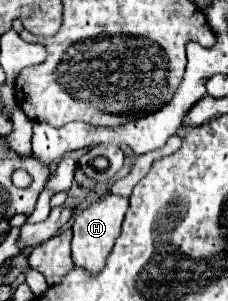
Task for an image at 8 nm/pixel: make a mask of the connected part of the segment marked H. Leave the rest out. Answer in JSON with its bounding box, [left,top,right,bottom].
[71,192,129,274]

